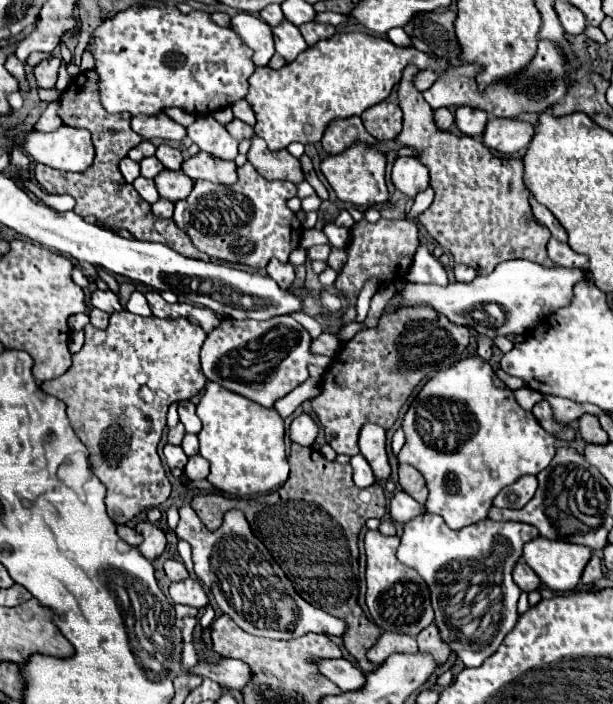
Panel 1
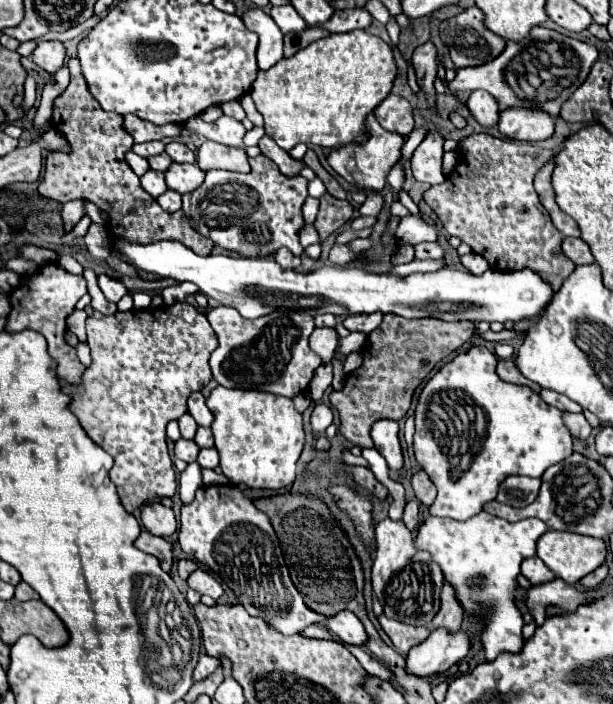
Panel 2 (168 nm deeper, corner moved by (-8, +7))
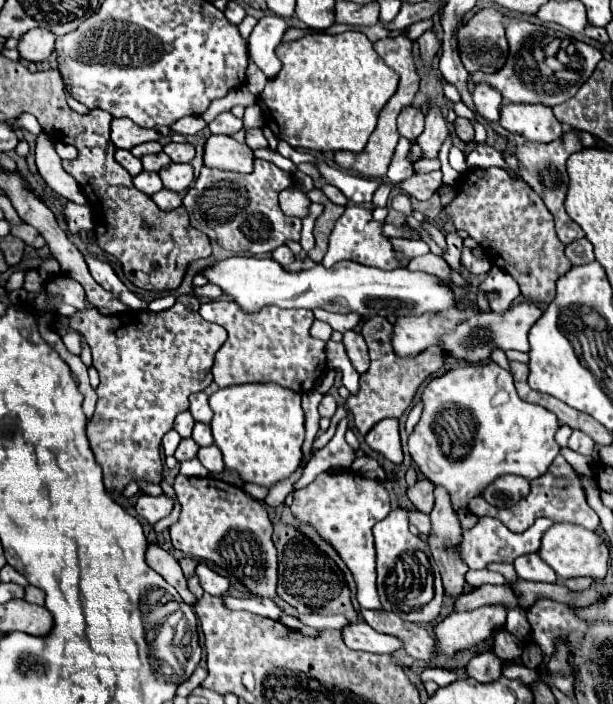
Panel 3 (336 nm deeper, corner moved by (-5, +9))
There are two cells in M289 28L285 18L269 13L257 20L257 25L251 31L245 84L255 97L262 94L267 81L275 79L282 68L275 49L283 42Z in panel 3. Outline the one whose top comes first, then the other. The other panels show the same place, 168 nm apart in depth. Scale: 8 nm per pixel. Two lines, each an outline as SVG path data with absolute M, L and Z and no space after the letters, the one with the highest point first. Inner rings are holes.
M269 13L257 20L257 25L251 31L248 51L252 61L268 80L275 79L282 68L282 62L276 56L275 49L283 42L284 34L289 28L285 18Z
M248 51L248 67L246 69L246 79L245 84L248 87L250 93L253 93L255 97L259 97L264 90L268 79L266 75L262 73L262 70L256 66L254 61L252 61L250 53Z

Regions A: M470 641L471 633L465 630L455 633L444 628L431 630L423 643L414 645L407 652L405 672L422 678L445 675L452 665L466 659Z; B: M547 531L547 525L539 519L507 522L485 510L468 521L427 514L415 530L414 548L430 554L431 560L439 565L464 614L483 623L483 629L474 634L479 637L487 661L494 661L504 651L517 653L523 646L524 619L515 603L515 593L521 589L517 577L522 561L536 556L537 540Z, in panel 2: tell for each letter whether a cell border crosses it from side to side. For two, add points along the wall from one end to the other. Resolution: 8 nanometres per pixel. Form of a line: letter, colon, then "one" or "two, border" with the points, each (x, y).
A: one
B: one

